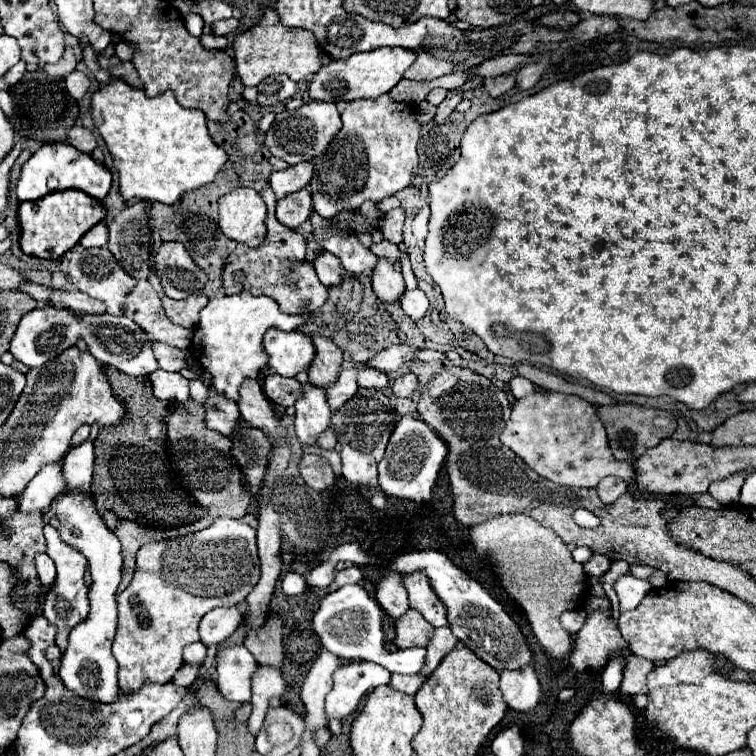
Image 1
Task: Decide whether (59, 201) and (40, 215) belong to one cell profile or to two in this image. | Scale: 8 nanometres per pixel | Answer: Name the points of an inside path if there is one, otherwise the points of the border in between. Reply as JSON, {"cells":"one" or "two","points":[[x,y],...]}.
{"cells":"one","points":[[42,212]]}

